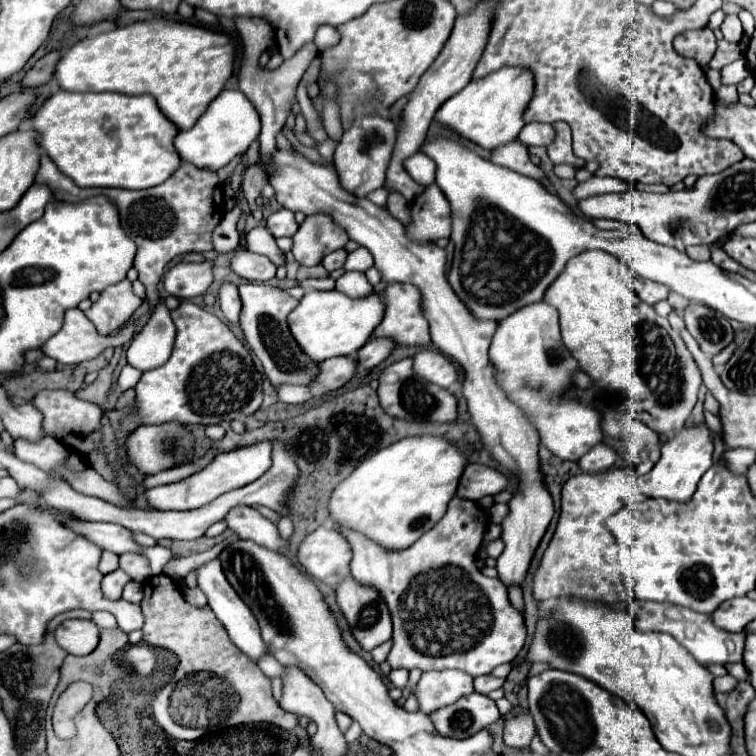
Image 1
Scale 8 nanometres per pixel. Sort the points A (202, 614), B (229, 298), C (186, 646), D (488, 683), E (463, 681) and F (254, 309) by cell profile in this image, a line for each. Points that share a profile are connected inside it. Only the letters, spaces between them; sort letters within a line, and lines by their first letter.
A C
B
D
E
F

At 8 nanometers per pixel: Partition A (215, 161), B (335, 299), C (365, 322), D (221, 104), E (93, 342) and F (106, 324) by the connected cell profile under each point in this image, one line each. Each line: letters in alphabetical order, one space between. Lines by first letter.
A D
B C
E
F

